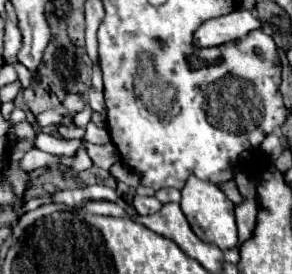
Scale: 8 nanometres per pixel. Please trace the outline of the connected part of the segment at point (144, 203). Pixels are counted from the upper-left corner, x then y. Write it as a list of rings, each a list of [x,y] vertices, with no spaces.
[[[136,195],[134,197],[134,209],[138,211],[138,215],[150,215],[150,213],[156,213],[156,211],[160,211],[160,207],[162,207],[162,203],[156,199],[156,197],[140,197],[140,195]]]

